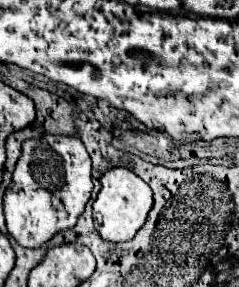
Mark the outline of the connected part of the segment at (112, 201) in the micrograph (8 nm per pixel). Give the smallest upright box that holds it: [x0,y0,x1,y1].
[93,165,153,241]

